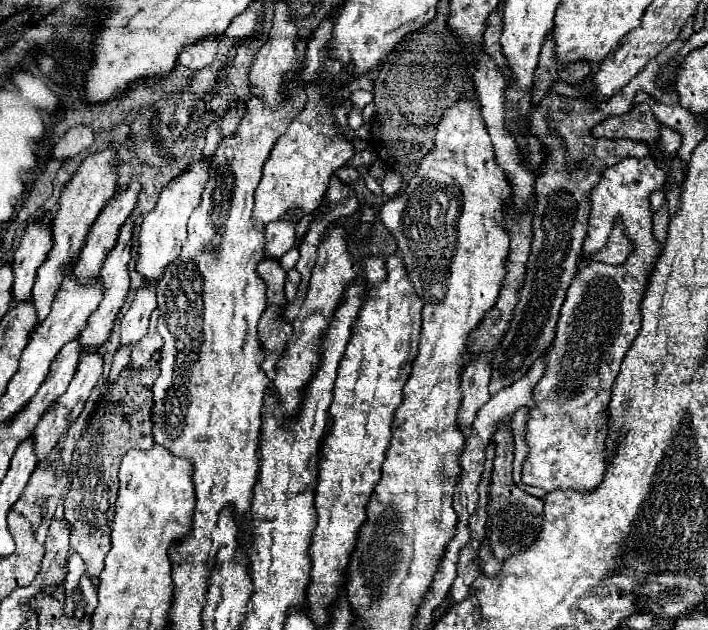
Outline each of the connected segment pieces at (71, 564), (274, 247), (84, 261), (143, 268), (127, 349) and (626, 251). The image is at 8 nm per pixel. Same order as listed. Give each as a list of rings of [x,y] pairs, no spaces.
[[[72,552],[70,554],[70,558],[68,558],[68,588],[66,588],[66,608],[70,608],[70,606],[74,606],[72,604],[72,600],[70,600],[70,592],[78,586],[78,580],[80,580],[80,576],[84,574],[84,560],[76,554],[76,552]]]
[[[286,212],[284,216],[280,216],[280,220],[274,220],[266,226],[266,258],[280,258],[298,242],[296,230],[300,218],[304,216]]]
[[[136,178],[130,180],[126,190],[114,194],[100,216],[90,226],[84,248],[80,252],[80,260],[76,262],[76,276],[80,282],[92,282],[98,278],[100,264],[104,264],[108,252],[114,248],[118,240],[118,228],[128,220],[130,212],[136,206],[136,198],[140,192],[140,182]]]
[[[202,156],[194,162],[194,166],[186,168],[184,172],[174,176],[170,180],[170,184],[160,192],[156,208],[144,216],[142,226],[140,226],[140,238],[138,238],[140,240],[140,250],[138,250],[140,260],[138,260],[136,268],[146,280],[160,280],[160,274],[164,272],[166,264],[172,262],[180,254],[180,248],[186,240],[188,218],[190,218],[192,210],[196,208],[196,204],[200,200],[200,192],[208,180],[210,162],[212,162],[212,158]]]
[[[126,344],[124,348],[118,348],[118,352],[114,354],[114,362],[112,362],[112,370],[110,370],[108,382],[114,382],[118,378],[118,374],[122,372],[122,368],[130,362],[130,352],[132,352],[132,344]]]
[[[616,226],[606,246],[594,254],[594,260],[606,262],[606,264],[622,264],[630,256],[630,252],[632,252],[632,244],[628,242],[628,238],[622,236],[622,228]]]

